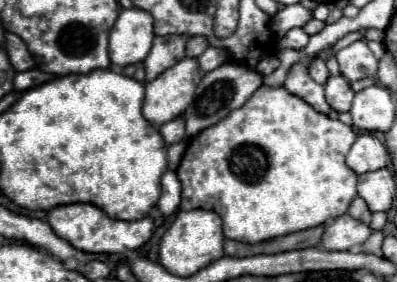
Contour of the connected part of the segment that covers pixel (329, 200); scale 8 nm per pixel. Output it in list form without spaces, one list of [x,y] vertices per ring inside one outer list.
[[[260,86],[250,100],[238,108],[236,112],[230,112],[224,120],[220,120],[218,124],[202,130],[198,136],[194,136],[186,148],[186,154],[176,170],[180,182],[182,182],[182,202],[180,202],[180,210],[194,210],[194,208],[204,208],[204,210],[212,210],[216,212],[222,222],[224,222],[224,236],[236,242],[248,242],[248,244],[256,244],[256,242],[264,242],[264,240],[272,240],[272,238],[280,238],[292,232],[300,232],[306,228],[314,228],[314,226],[322,226],[326,220],[338,218],[342,214],[348,212],[350,202],[356,198],[356,180],[358,176],[346,166],[344,158],[348,154],[348,150],[352,148],[356,140],[356,134],[350,126],[342,124],[340,120],[332,120],[320,112],[316,112],[310,104],[306,104],[302,98],[288,94],[284,88],[266,88]]]

